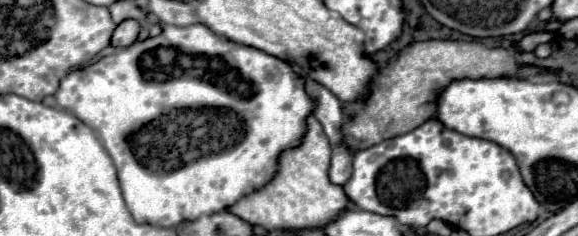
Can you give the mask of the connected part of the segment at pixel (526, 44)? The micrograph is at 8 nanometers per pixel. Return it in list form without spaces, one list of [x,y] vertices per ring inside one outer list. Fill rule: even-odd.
[[[529,33],[519,41],[519,53],[529,53],[533,51],[539,43],[549,43],[553,39],[553,33]]]

